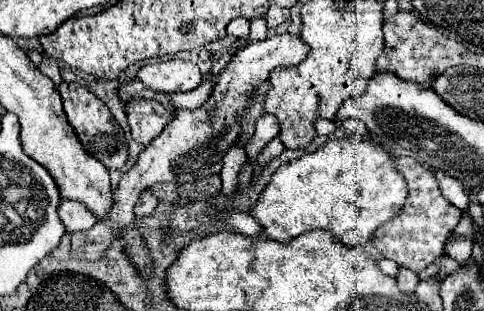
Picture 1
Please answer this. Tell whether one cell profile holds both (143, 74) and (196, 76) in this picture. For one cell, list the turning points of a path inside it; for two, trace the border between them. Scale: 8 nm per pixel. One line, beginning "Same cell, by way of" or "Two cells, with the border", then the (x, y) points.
Same cell, by way of (160, 84), (186, 72)

